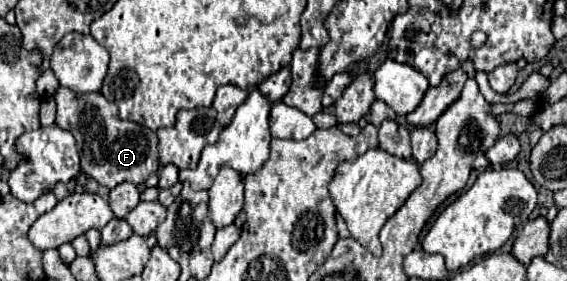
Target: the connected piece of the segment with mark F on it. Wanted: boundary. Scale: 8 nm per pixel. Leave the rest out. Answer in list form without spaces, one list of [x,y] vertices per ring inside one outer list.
[[[59,87],[55,93],[57,101],[57,125],[65,131],[71,131],[79,155],[81,169],[91,175],[99,185],[115,189],[121,183],[141,185],[149,175],[159,171],[157,157],[157,135],[133,121],[119,119],[119,109],[115,103],[107,101],[101,93],[89,93],[77,97],[67,87]]]

